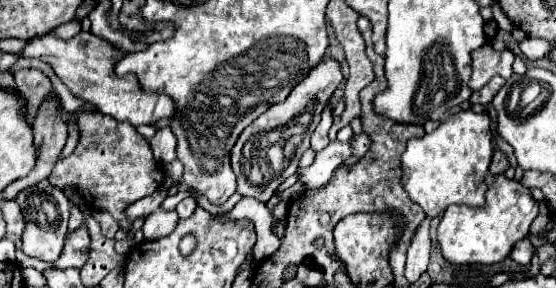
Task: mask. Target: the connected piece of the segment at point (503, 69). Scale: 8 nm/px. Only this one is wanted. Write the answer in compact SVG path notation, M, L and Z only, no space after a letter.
M485 44L473 52L473 74L469 80L471 90L483 88L493 76L511 78L513 54L509 50L495 50L491 44Z

